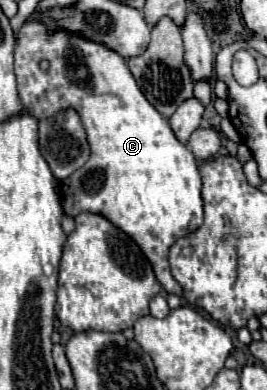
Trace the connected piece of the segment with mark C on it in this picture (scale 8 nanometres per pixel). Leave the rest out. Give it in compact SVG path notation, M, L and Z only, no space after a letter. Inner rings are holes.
M26 22L20 28L16 40L16 78L18 92L24 102L26 112L34 118L48 118L64 108L74 108L84 124L88 134L88 144L92 148L90 160L76 170L70 178L62 182L62 208L68 216L78 216L80 212L100 214L110 220L116 228L126 232L146 254L150 260L154 274L162 288L168 294L182 296L180 284L172 278L168 266L168 250L170 246L190 236L194 230L202 226L202 198L200 198L200 172L194 154L174 136L168 120L144 98L132 72L126 66L126 60L118 54L112 54L106 46L98 42L82 40L80 34L64 34L56 32L46 36L46 26L42 22ZM40 60L48 60L50 68L40 70Z

